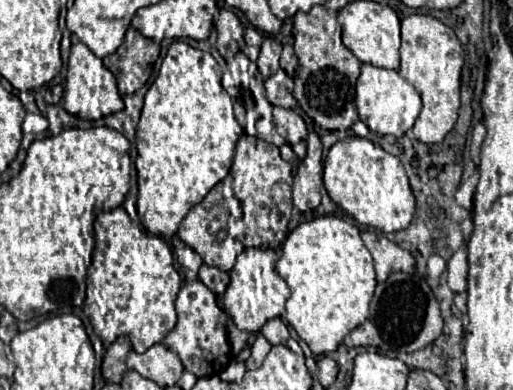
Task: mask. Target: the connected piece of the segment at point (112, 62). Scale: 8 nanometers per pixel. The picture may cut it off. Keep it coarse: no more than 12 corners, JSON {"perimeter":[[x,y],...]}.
{"perimeter":[[135,28],[103,64],[125,96],[145,86],[159,46]]}

